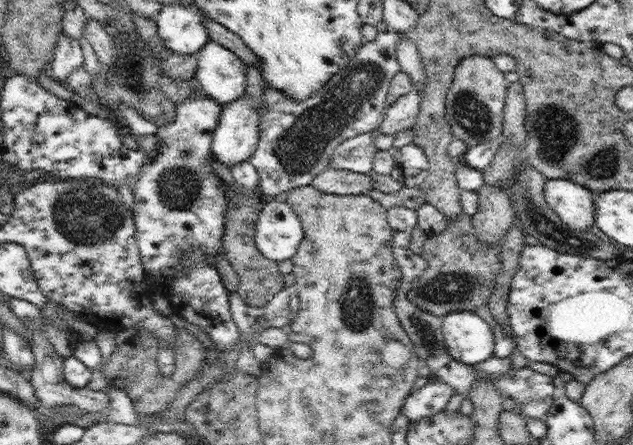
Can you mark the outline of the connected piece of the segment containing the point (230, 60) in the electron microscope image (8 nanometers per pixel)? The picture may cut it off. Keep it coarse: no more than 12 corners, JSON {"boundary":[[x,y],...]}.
{"boundary":[[209,39],[196,80],[224,104],[247,95],[246,64]]}

